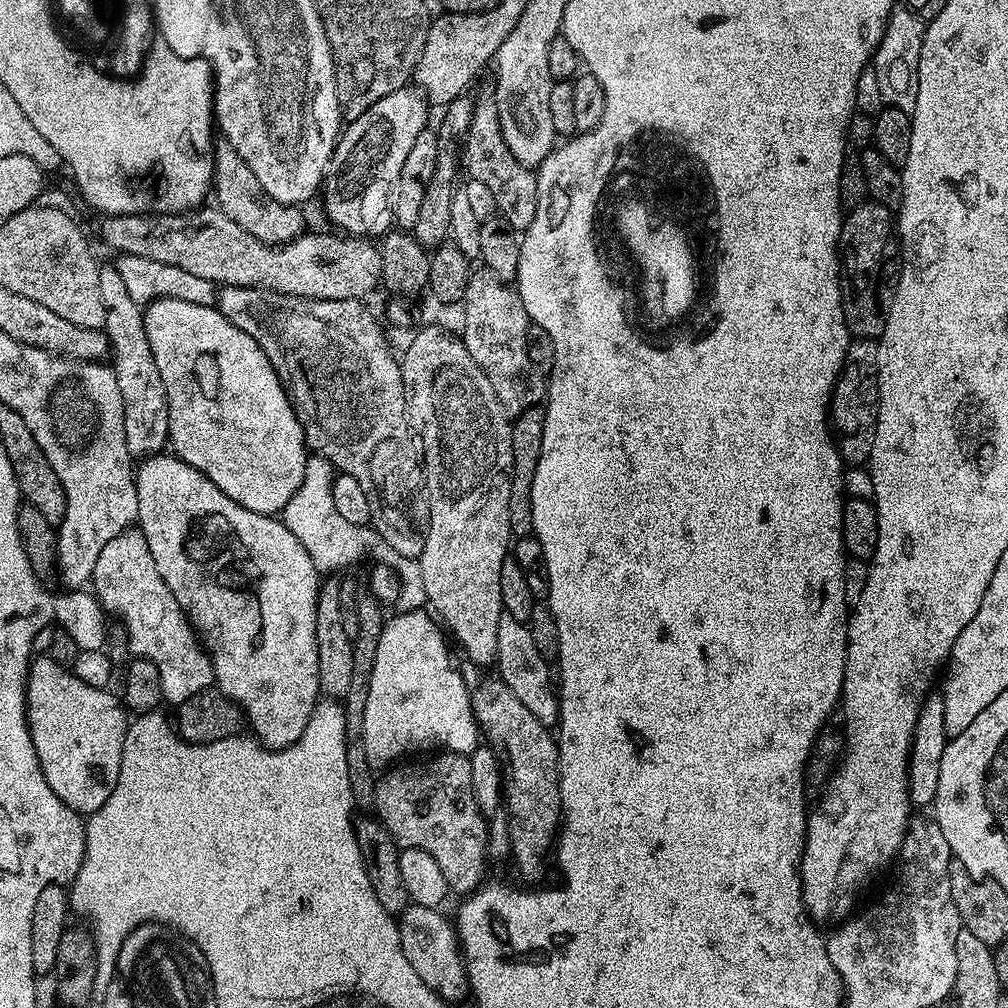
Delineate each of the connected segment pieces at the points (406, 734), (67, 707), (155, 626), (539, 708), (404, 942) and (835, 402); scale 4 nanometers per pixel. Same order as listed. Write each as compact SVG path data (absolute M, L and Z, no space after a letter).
M427 611L425 612L398 613L393 620L391 617L385 623L382 634L374 640L376 653L372 656L372 664L370 663L368 674L370 690L366 694L364 715L366 762L374 770L384 770L395 765L403 752L420 752L423 748L470 754L482 740L476 715L472 713L470 684L464 681L464 676L458 669L452 668L449 641L441 625Z
M48 654L39 656L28 666L28 729L38 754L38 762L42 766L42 774L50 790L54 790L54 794L58 794L58 798L62 798L70 810L81 814L94 813L102 806L102 802L106 802L106 798L110 798L118 782L122 746L126 742L130 723L129 713L117 693L115 696L108 688L86 686L82 678L66 670Z
M139 527L126 529L118 534L118 538L113 538L106 544L102 554L98 554L98 562L94 562L90 588L105 613L112 615L113 612L124 623L131 655L158 666L158 674L162 674L162 694L169 705L172 703L172 706L179 706L184 700L194 698L194 694L209 691L213 687L212 657L208 655L196 629L188 621L184 608L178 606L174 594L170 592L170 586L166 586L162 574L158 574L158 566Z
M507 614L501 616L494 668L500 671L497 672L499 679L511 690L514 698L518 698L518 702L522 702L522 706L526 706L526 710L530 710L530 714L542 722L542 726L552 730L560 723L560 698L554 687L553 673L552 676L548 673L548 664L549 661L540 653L538 646L534 646L532 629L527 623Z
M409 903L398 916L400 945L406 962L414 966L414 974L438 993L443 1000L455 1002L469 995L468 971L464 965L464 954L460 951L460 938L456 935L456 925L443 916L443 911Z
M856 338L848 345L840 377L832 387L830 397L830 428L834 433L836 448L845 465L867 465L870 450L874 446L876 429L876 407L880 401L878 394L878 366L876 365L877 341L872 338Z

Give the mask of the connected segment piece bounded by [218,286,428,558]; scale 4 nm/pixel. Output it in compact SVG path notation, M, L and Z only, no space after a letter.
M221 287L220 313L254 338L274 366L288 392L292 409L304 428L304 442L315 455L325 456L333 469L362 482L370 498L371 527L400 556L419 558L428 537L428 497L424 490L424 465L414 429L408 423L408 403L400 361L388 349L388 340L372 317L367 303L359 300L303 300L261 288Z

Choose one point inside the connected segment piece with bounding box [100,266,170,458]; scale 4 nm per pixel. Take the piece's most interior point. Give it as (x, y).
(144, 398)

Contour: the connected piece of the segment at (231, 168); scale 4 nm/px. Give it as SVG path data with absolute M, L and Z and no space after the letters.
M220 138L215 141L211 158L211 191L214 193L215 207L224 212L226 218L238 222L246 234L254 234L254 238L263 244L278 245L289 244L305 231L304 216L300 213L303 211L295 204L283 204L278 202L278 198L270 198L262 182L258 182L254 170L242 162L242 154L238 154L238 150L234 150L228 140Z

